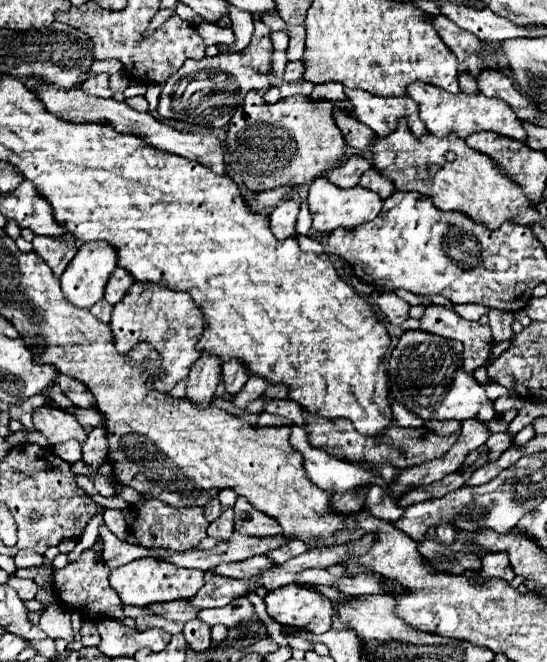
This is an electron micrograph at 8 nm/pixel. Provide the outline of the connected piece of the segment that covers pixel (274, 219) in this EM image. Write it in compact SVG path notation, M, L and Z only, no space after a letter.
M283 200L279 206L275 206L269 214L269 226L271 232L277 238L289 238L295 236L295 222L297 222L297 212L299 204L293 200Z

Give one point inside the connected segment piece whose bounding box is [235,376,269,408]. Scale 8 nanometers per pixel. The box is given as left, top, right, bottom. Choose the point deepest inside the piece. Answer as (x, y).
(251, 391)

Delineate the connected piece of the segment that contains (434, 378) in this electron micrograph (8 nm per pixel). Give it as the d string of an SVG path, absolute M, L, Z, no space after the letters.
M405 330L391 352L389 360L389 386L395 400L399 400L405 408L417 414L423 420L467 420L477 418L481 422L489 422L495 418L493 402L485 396L485 390L471 374L463 372L463 344L457 340L447 340L423 330Z

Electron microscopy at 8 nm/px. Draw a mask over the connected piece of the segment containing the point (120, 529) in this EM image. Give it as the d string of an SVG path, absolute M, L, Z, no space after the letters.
M106 509L103 514L103 520L108 528L122 541L134 544L137 542L135 537L131 537L128 532L127 523L124 519L123 512L117 509Z

